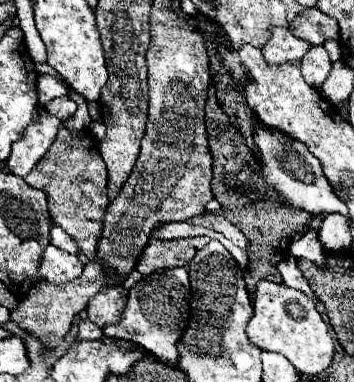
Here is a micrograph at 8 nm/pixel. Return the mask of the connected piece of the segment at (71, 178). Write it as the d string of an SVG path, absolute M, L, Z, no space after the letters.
M69 96L53 98L45 106L53 116L61 120L59 132L47 154L37 162L37 166L25 176L25 182L31 188L39 188L47 194L51 220L61 226L81 248L81 252L95 260L97 258L97 240L101 238L105 208L109 206L107 200L107 168L99 154L99 146L95 136L83 128L79 132L71 132L65 126L65 120L73 116L77 104Z

